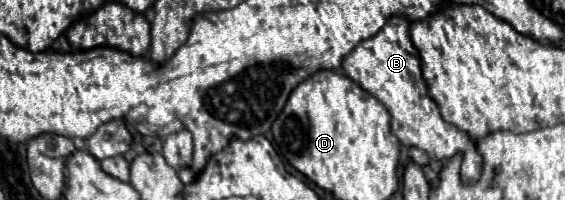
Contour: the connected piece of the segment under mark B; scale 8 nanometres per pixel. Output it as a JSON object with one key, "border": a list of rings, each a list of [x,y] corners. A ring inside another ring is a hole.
{"border":[[[392,16],[385,27],[375,37],[361,41],[347,57],[343,57],[341,71],[359,83],[367,93],[375,95],[391,113],[391,131],[407,147],[419,147],[429,153],[431,159],[449,159],[455,151],[463,151],[461,175],[465,183],[479,179],[481,159],[475,151],[471,137],[457,127],[443,121],[437,103],[427,95],[425,81],[421,77],[421,61],[409,37],[409,21],[403,17]]]}

